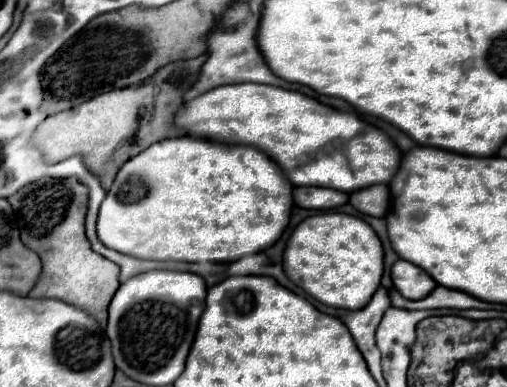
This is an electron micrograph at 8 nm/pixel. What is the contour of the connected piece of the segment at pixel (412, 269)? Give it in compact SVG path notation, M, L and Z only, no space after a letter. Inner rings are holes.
M399 259L393 269L391 269L391 277L395 287L399 289L399 293L407 299L421 299L427 297L437 283L433 281L433 277L429 277L421 267Z

